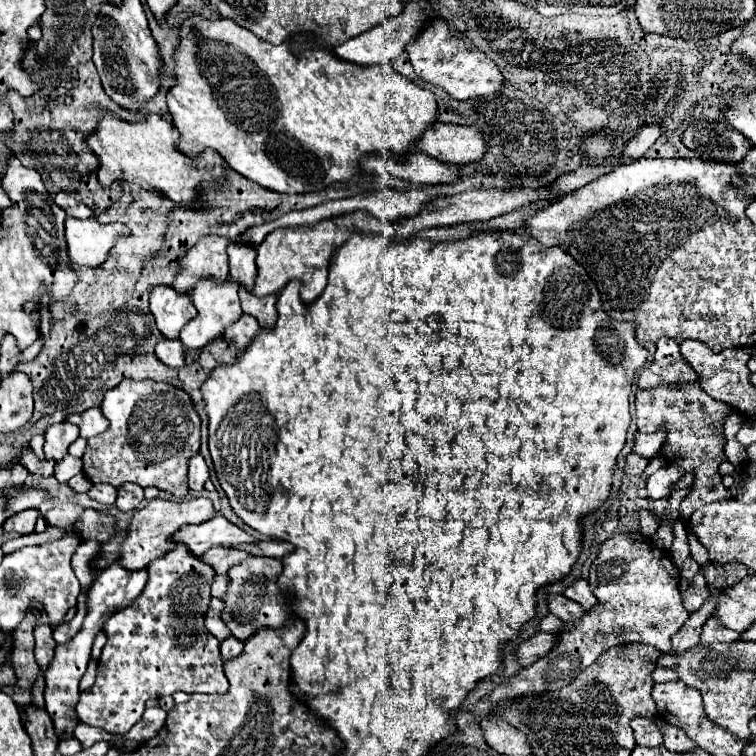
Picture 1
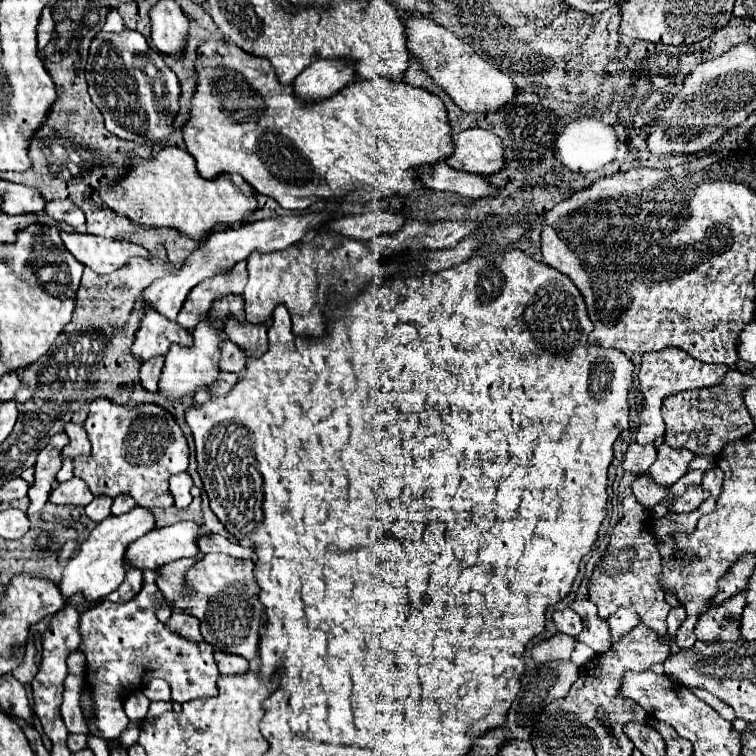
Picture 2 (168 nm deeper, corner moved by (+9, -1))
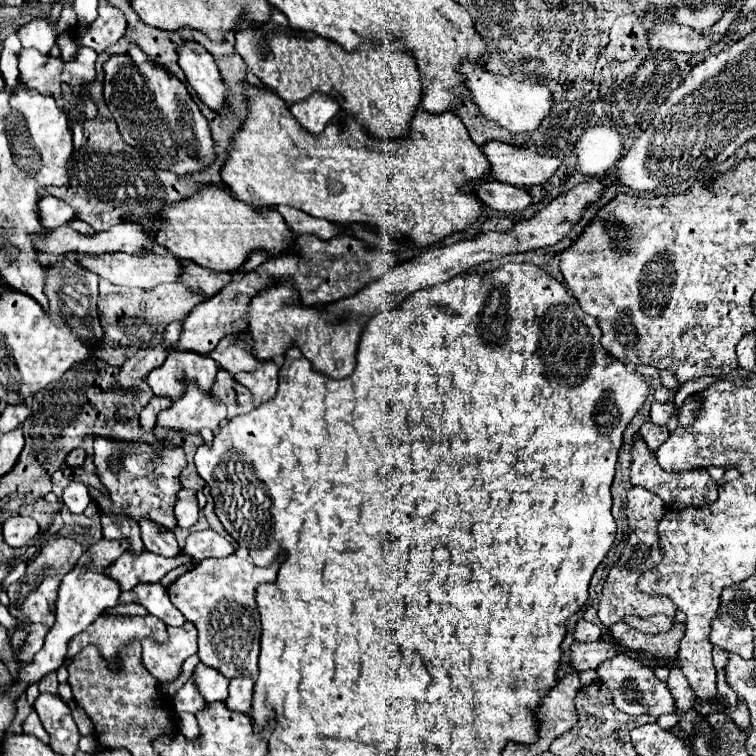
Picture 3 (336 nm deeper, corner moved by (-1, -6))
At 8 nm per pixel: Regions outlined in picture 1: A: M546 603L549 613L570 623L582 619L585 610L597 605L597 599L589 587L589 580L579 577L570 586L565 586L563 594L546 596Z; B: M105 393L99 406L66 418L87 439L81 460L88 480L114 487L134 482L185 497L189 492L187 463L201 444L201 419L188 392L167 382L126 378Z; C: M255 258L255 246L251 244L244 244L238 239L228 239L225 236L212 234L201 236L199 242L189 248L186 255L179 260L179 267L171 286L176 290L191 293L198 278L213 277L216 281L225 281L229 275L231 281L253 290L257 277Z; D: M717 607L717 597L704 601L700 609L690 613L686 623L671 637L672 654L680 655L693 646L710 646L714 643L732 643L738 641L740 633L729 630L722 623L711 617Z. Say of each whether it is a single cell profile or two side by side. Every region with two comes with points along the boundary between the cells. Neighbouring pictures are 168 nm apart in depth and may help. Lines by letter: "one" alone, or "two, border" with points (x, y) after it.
A: two, border (562, 594), (573, 599), (584, 610)
B: two, border (100, 405), (101, 413), (108, 422), (107, 427), (103, 431), (86, 438)
C: two, border (229, 239), (226, 245), (229, 274)
D: two, border (710, 616), (701, 626), (699, 644)

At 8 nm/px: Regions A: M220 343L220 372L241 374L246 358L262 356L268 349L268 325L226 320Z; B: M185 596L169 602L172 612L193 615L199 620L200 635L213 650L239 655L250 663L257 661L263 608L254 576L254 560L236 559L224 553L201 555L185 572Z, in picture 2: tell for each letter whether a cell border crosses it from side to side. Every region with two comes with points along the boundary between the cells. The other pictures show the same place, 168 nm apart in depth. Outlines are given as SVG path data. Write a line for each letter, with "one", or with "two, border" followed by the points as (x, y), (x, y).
A: two, border (224, 336), (236, 346), (246, 357)
B: one

